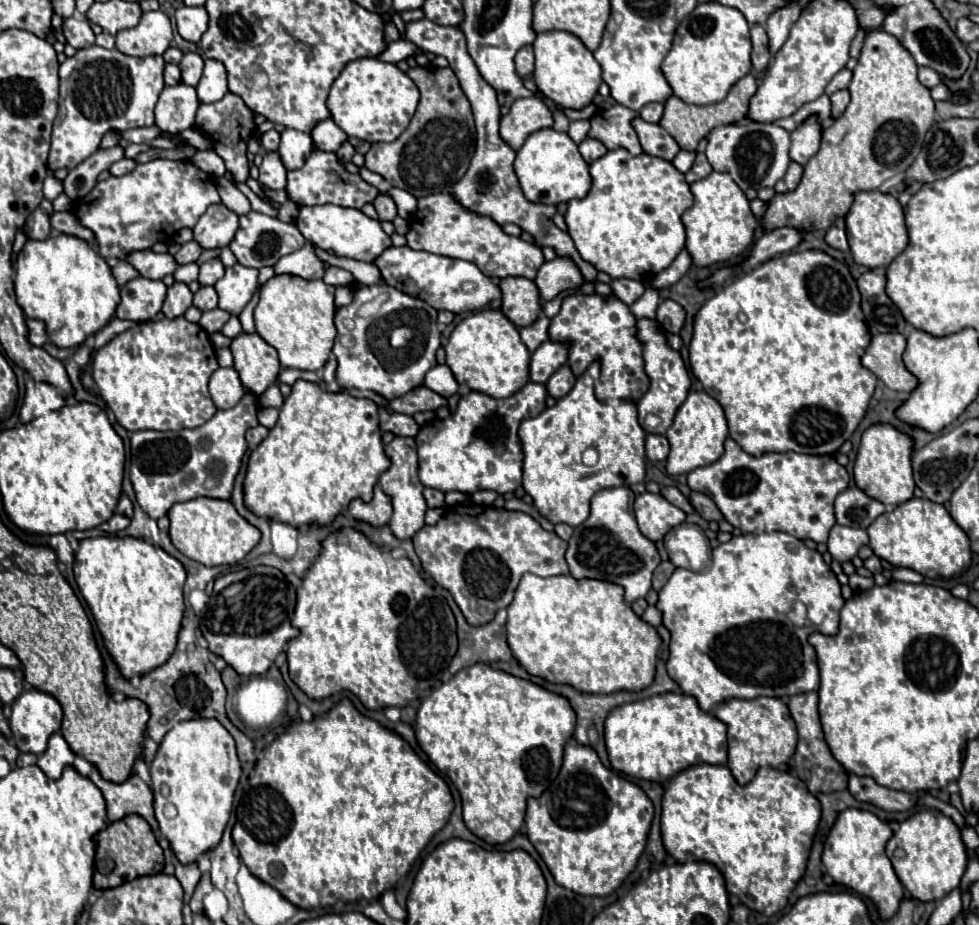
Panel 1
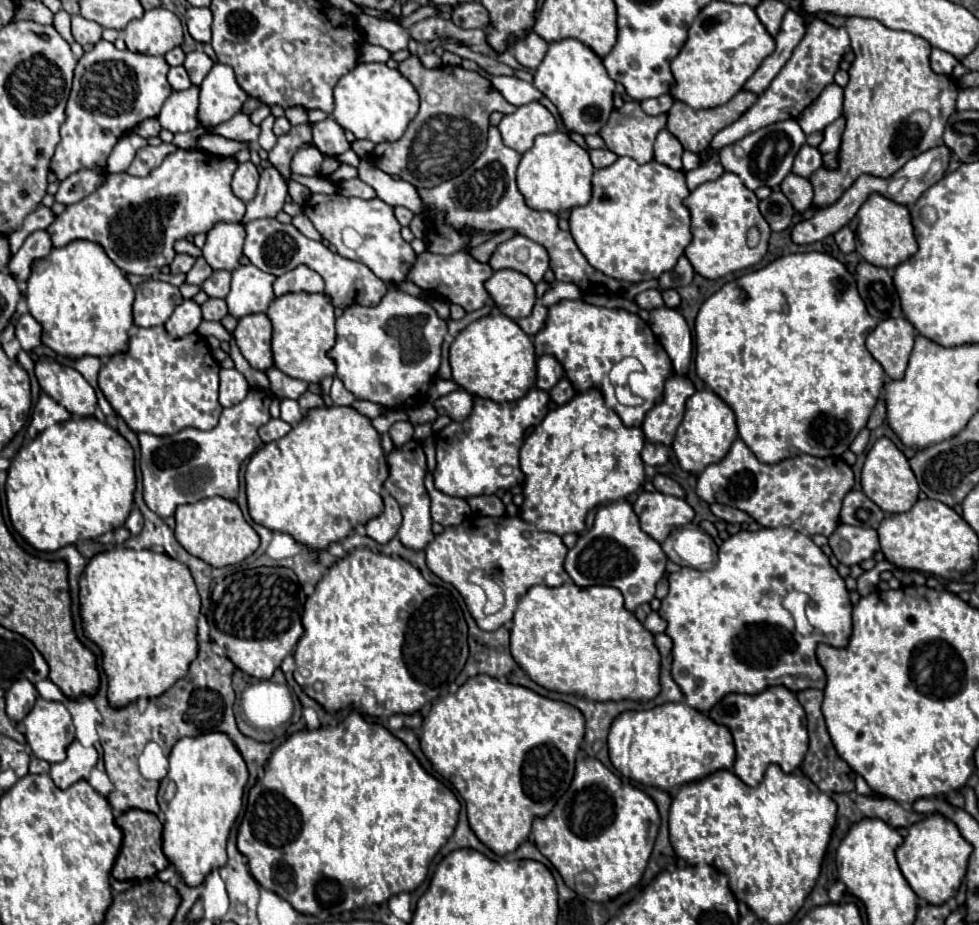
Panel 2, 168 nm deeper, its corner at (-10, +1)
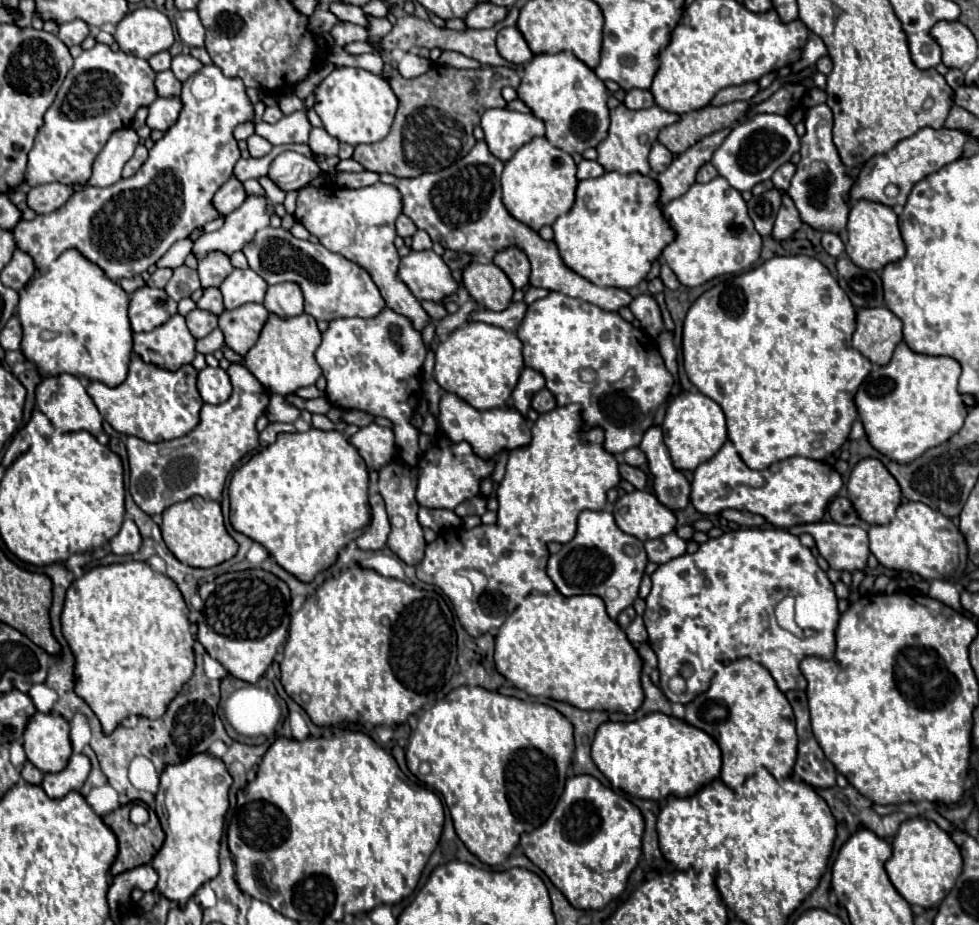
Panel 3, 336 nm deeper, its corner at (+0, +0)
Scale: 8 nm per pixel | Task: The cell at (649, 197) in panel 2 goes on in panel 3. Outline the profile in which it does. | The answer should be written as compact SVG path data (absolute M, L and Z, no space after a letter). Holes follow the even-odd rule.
M605 172L599 178L581 180L577 186L577 198L573 208L559 216L553 224L555 242L559 246L563 262L589 282L597 286L615 286L615 288L633 288L637 286L651 270L653 262L661 258L661 252L667 244L675 240L675 230L663 214L661 202L657 200L657 180L643 176L639 172Z

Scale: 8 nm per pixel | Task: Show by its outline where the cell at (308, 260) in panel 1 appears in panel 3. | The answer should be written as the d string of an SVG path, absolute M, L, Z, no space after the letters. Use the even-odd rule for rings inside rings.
M281 282L281 284L269 286L263 306L269 312L283 316L283 318L297 316L303 312L301 288L297 288L297 284L293 284L293 282Z

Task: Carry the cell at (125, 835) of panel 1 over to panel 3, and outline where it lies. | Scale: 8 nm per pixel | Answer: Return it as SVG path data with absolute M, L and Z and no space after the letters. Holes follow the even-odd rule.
M127 804L103 816L103 822L119 840L119 854L111 866L111 876L119 876L131 868L149 864L165 840L163 828L153 810L149 810L149 822L143 826L135 826L129 820L129 810L131 806Z

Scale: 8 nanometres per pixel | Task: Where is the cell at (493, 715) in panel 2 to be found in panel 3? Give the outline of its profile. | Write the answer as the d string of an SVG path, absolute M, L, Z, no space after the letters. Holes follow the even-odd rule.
M461 686L419 716L419 724L411 732L407 746L407 766L421 782L443 796L451 810L455 832L469 852L481 862L495 866L507 860L523 832L535 830L553 812L565 788L573 748L573 724L569 724L569 720L555 708L501 696L499 692L489 692L477 686ZM421 762L429 762L429 774L419 772Z

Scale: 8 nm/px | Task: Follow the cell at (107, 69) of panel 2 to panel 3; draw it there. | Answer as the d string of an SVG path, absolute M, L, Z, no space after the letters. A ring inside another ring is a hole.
M95 44L91 50L83 50L75 58L75 64L69 70L65 82L61 84L55 102L49 106L45 114L45 124L35 138L33 150L29 152L25 182L29 186L41 186L49 182L63 182L63 184L85 182L91 176L91 164L95 156L105 146L109 136L119 128L131 126L135 112L141 106L149 106L157 98L157 90L153 82L155 82L155 72L149 66L149 62L143 58L125 54L121 50L113 52L107 44Z

